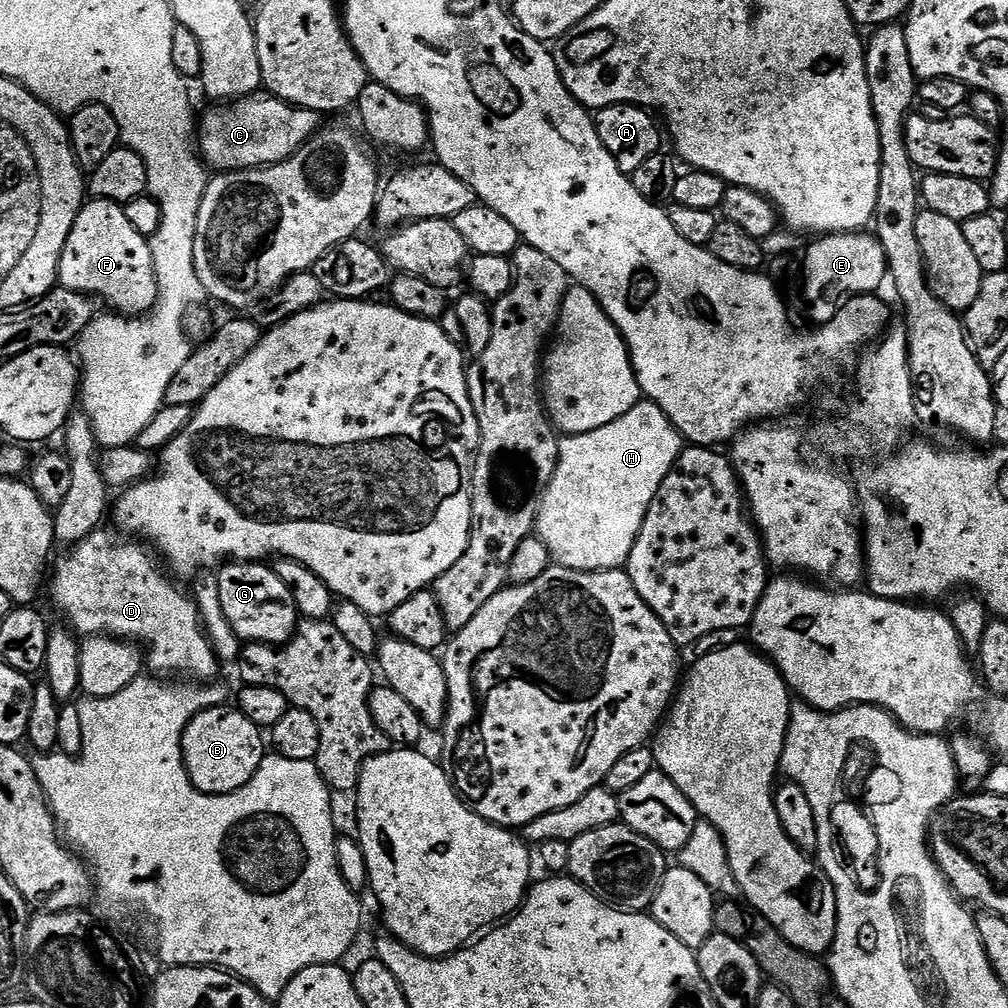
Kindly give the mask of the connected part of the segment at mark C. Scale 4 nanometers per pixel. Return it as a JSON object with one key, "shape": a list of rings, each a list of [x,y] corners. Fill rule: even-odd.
{"shape":[[[253,94],[212,106],[198,124],[198,152],[217,173],[266,168],[290,159],[318,131],[321,113],[296,108],[271,94]]]}

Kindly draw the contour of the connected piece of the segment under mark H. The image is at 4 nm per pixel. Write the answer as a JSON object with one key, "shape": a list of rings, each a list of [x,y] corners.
{"shape":[[[651,402],[636,404],[626,410],[622,418],[610,422],[610,426],[598,426],[598,430],[577,436],[564,436],[560,440],[554,476],[540,498],[538,517],[538,535],[552,553],[560,554],[563,548],[573,548],[572,556],[564,556],[561,560],[559,557],[559,567],[601,572],[603,568],[627,565],[638,530],[646,518],[646,510],[685,447],[684,437],[672,425],[670,418],[666,418],[659,406]]]}

